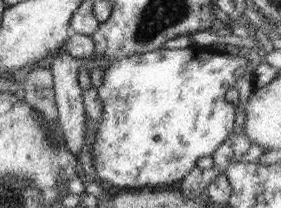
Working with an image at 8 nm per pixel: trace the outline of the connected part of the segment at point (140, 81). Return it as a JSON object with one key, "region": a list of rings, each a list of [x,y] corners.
{"region":[[[197,44],[180,49],[158,48],[110,62],[103,71],[102,84],[97,87],[97,97],[102,101],[102,116],[95,127],[92,151],[96,178],[111,183],[120,191],[180,183],[197,167],[200,158],[211,157],[233,134],[238,107],[226,100],[226,92],[235,87],[244,110],[256,88],[253,70],[244,56],[214,52],[208,46]]]}

